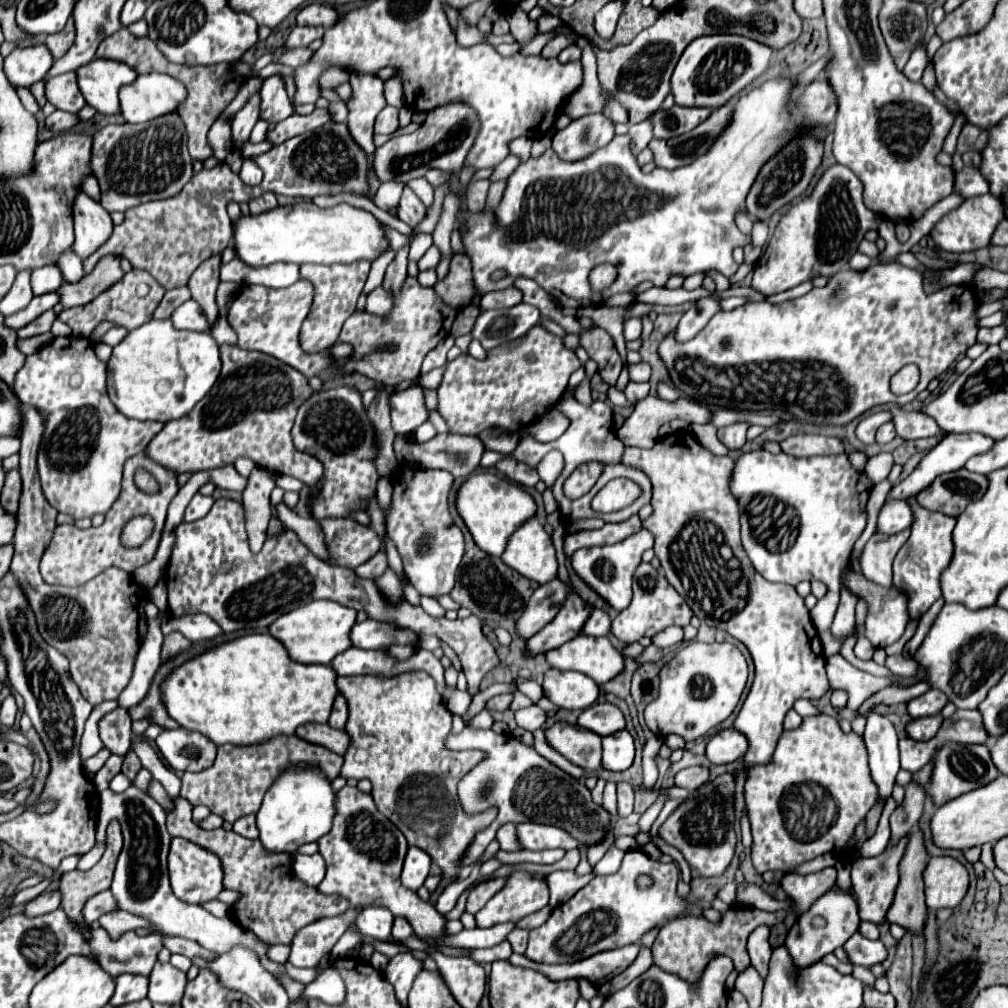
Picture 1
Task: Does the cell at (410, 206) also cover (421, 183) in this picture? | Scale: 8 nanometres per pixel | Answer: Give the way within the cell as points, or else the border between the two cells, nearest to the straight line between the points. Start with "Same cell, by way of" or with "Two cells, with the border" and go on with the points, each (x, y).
Two cells, with the border (405, 187), (411, 188), (415, 192), (415, 194), (417, 194), (418, 198), (420, 198), (420, 200), (425, 204), (425, 206), (428, 207), (428, 209)

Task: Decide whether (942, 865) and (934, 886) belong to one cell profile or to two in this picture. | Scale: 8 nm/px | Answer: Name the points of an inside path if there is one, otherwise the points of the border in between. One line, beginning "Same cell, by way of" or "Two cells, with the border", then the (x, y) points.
Same cell, by way of (933, 874)

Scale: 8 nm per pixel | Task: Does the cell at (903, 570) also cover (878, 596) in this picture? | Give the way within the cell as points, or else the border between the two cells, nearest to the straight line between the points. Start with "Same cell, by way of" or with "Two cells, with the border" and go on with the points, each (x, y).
Two cells, with the border (893, 585), (895, 586), (895, 588), (898, 588), (899, 590), (906, 592), (906, 595), (909, 597), (908, 609), (911, 620)

